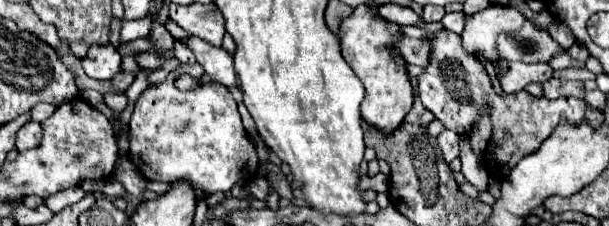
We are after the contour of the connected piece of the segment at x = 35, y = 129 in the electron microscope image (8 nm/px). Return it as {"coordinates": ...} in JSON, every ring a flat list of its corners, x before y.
{"coordinates":[[28,121,26,125,22,125,16,133,16,151,26,151,32,149,40,143,40,123,36,121]]}

